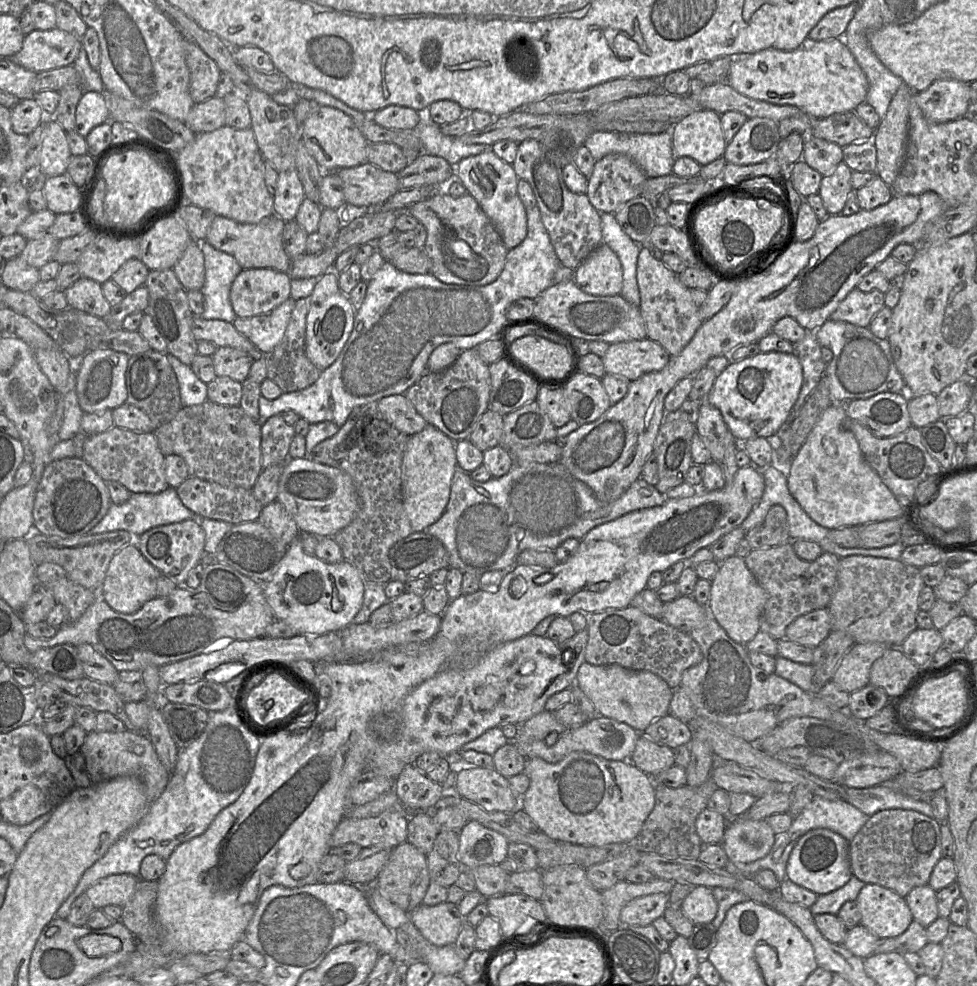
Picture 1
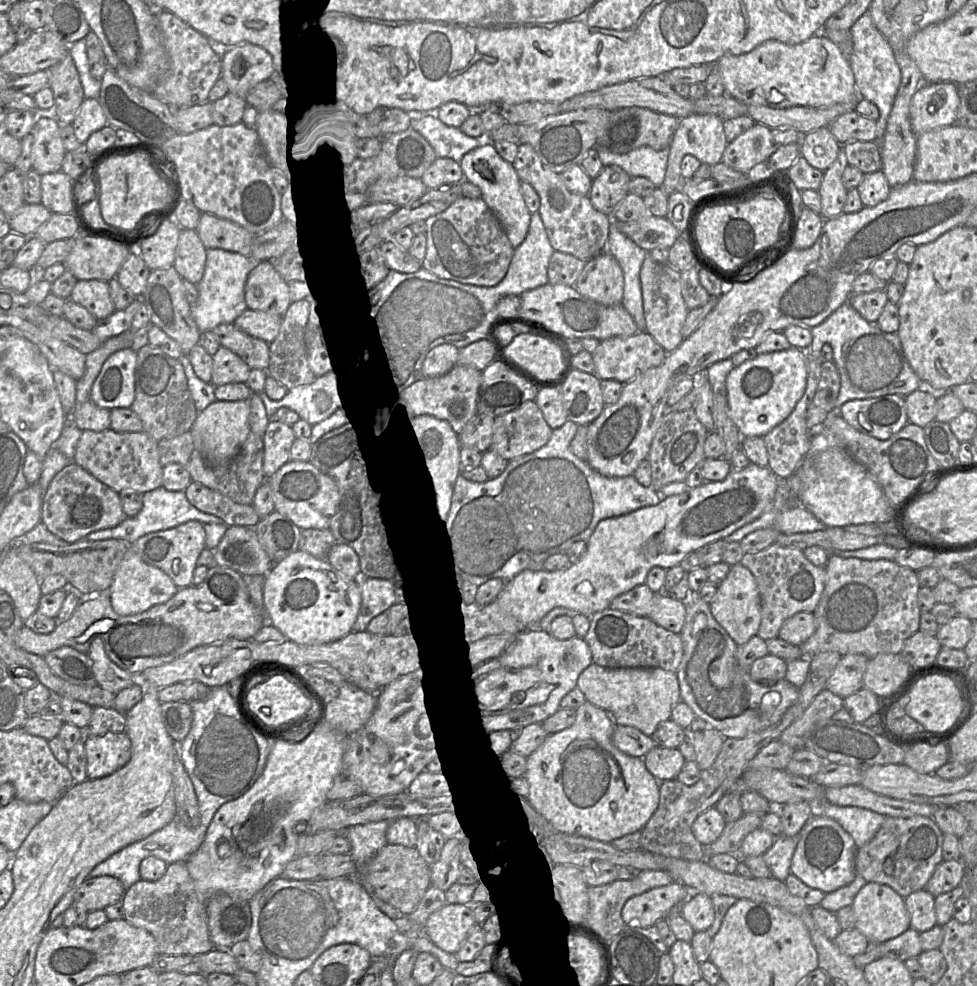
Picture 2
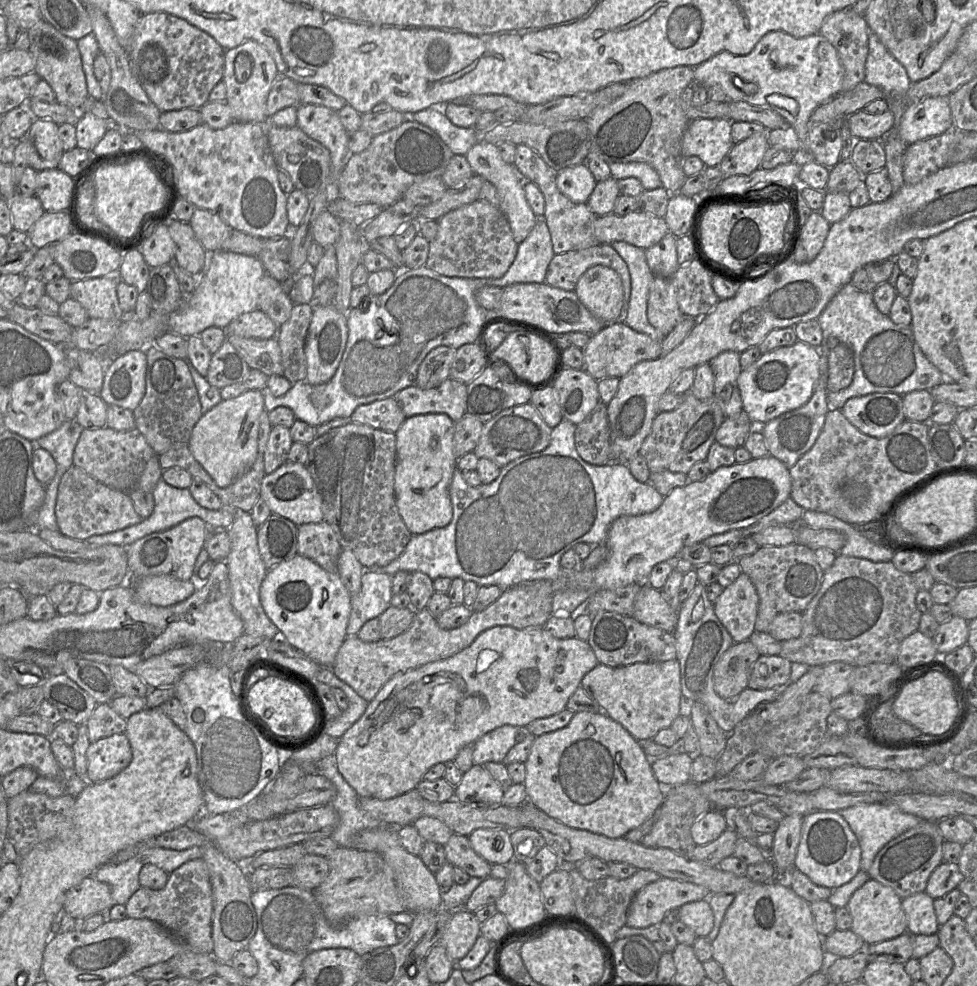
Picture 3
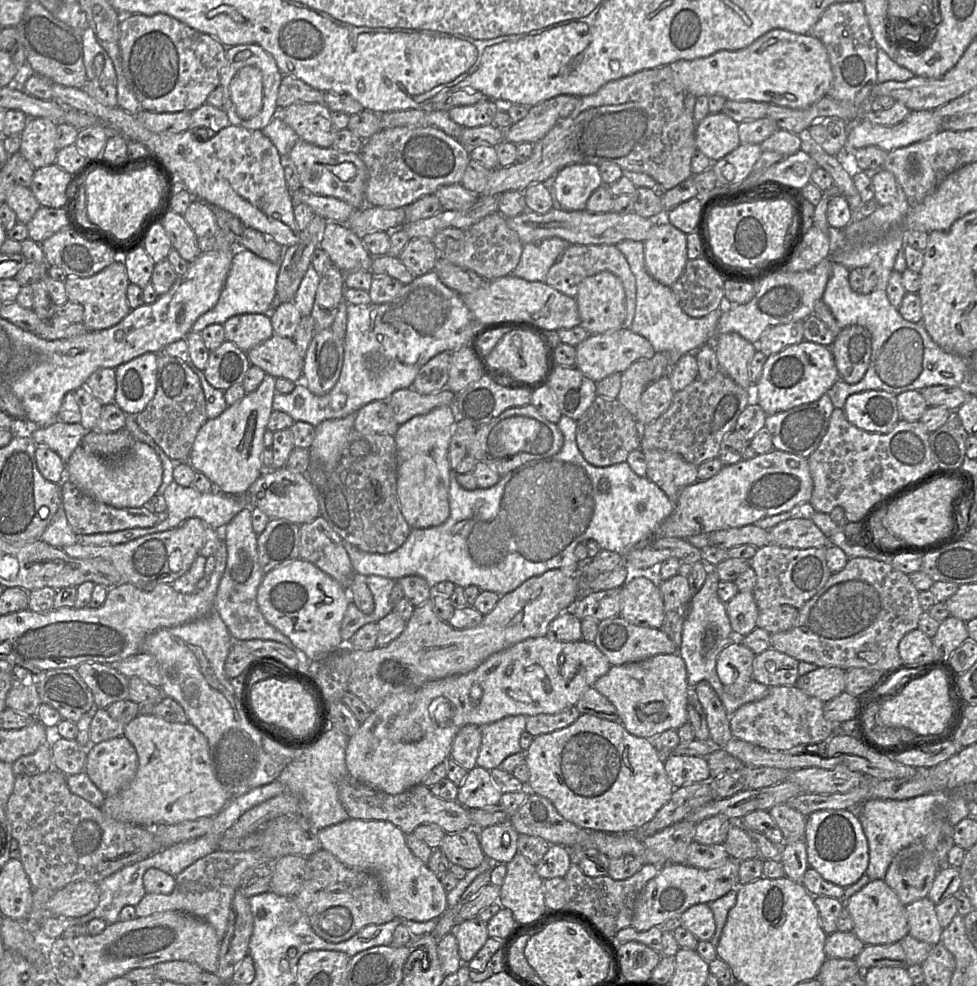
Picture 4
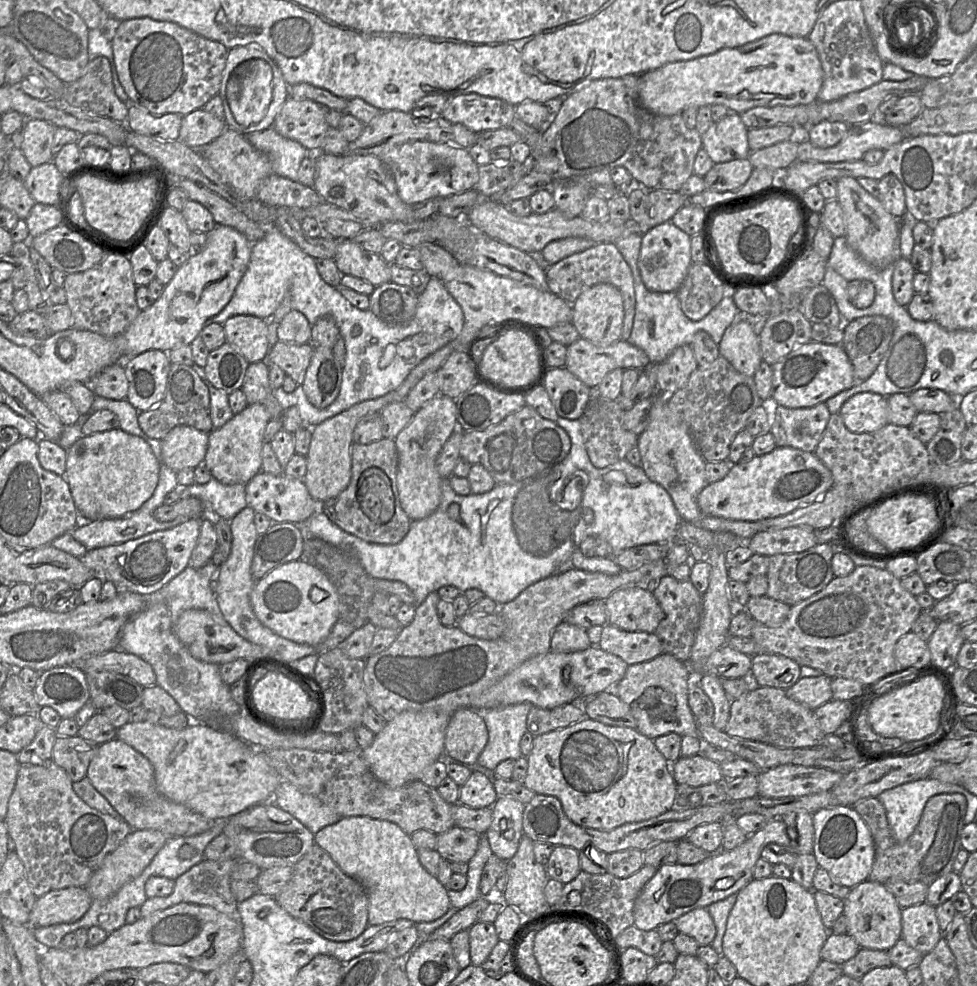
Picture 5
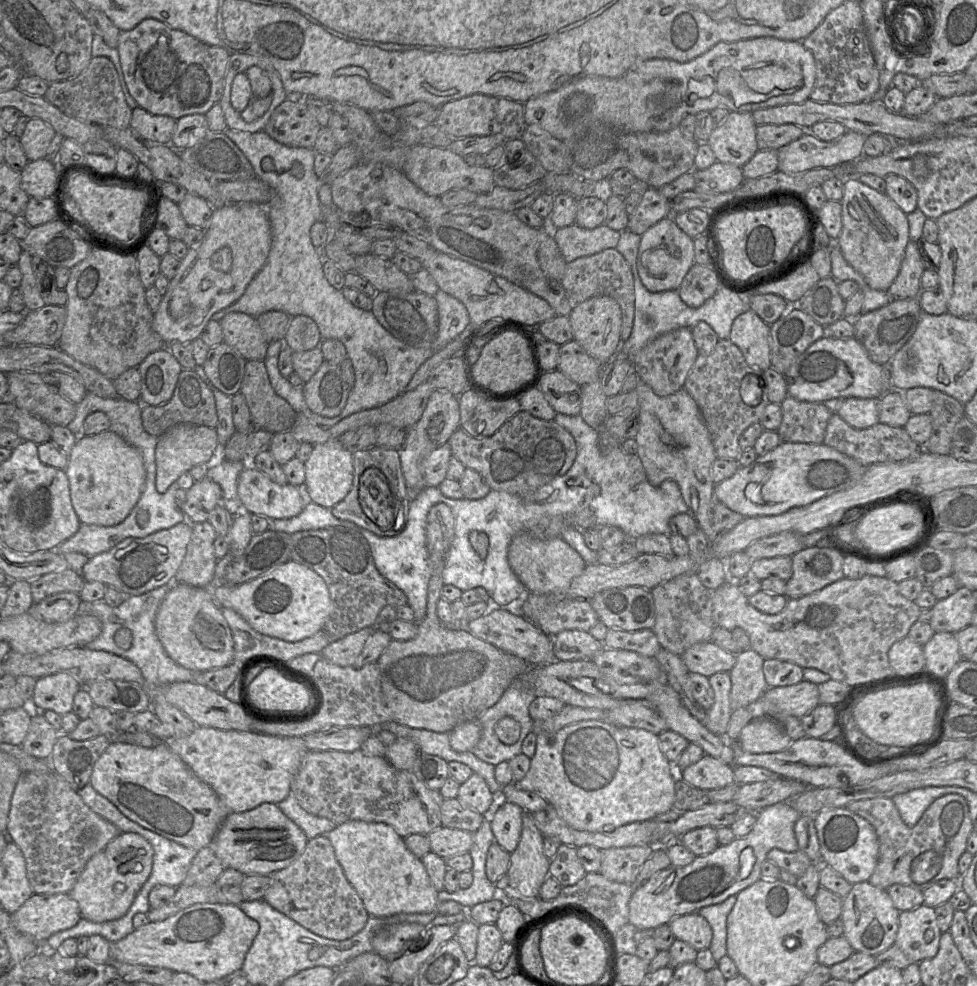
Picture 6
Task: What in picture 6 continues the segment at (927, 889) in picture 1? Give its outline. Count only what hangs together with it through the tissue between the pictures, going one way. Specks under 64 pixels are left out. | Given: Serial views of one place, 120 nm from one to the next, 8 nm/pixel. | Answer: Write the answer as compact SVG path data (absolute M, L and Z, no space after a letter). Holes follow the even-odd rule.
M923 904L915 909L900 912L894 944L912 963L919 963L937 954L941 934L935 908Z

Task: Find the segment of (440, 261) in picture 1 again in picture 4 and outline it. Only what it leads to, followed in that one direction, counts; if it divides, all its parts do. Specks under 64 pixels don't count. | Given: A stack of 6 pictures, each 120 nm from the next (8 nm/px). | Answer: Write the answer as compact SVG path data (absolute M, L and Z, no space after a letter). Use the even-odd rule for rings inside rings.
M496 211L465 230L465 240L459 250L450 253L438 252L438 257L469 269L488 281L511 274L520 260L523 245L517 233L508 226L506 217Z

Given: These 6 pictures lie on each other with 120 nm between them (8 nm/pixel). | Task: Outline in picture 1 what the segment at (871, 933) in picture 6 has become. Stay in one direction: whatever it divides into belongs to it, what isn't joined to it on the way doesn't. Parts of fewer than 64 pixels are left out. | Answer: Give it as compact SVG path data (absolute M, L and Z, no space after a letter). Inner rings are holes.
M866 884L856 899L861 923L878 938L896 938L914 920L905 897L876 884Z

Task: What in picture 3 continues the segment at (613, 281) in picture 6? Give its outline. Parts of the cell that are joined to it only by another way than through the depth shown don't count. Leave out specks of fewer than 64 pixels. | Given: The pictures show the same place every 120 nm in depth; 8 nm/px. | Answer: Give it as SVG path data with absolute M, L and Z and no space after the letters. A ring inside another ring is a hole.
M600 243L581 250L555 254L548 265L545 282L553 287L574 291L580 276L594 265L612 268L620 276L624 298L623 317L630 299L631 279L627 264L611 244Z

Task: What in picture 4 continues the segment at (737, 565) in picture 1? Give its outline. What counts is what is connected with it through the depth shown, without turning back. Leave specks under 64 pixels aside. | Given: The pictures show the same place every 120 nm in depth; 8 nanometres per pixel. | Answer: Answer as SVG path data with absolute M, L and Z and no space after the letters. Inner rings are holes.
M739 591L725 605L735 637L743 638L756 628L756 621L760 611L753 592Z

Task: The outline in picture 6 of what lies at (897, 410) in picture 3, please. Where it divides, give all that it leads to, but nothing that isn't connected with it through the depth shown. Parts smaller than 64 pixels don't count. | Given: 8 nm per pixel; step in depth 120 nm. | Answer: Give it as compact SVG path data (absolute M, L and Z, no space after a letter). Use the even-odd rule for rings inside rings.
M846 398L837 414L855 429L865 429L879 423L876 398Z

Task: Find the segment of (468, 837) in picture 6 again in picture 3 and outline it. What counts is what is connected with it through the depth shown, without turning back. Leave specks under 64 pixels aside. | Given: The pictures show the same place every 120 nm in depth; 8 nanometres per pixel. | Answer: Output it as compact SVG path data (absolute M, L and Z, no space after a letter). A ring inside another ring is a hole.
M453 833L444 849L447 862L461 868L470 877L485 879L490 876L492 865L473 850L468 836Z

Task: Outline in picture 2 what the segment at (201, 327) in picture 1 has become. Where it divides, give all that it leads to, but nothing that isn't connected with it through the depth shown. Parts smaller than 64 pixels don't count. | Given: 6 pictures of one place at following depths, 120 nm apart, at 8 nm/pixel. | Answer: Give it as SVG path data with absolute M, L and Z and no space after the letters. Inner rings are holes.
M233 323L218 325L211 332L221 346L237 354L251 369L265 370L268 374L268 343L239 330Z

